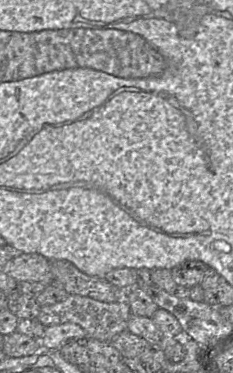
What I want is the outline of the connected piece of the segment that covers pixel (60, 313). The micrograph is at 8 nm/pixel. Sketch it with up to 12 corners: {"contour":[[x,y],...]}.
{"contour":[[69,294],[42,306],[45,327],[68,322],[85,337],[111,342],[127,330],[125,299]]}

